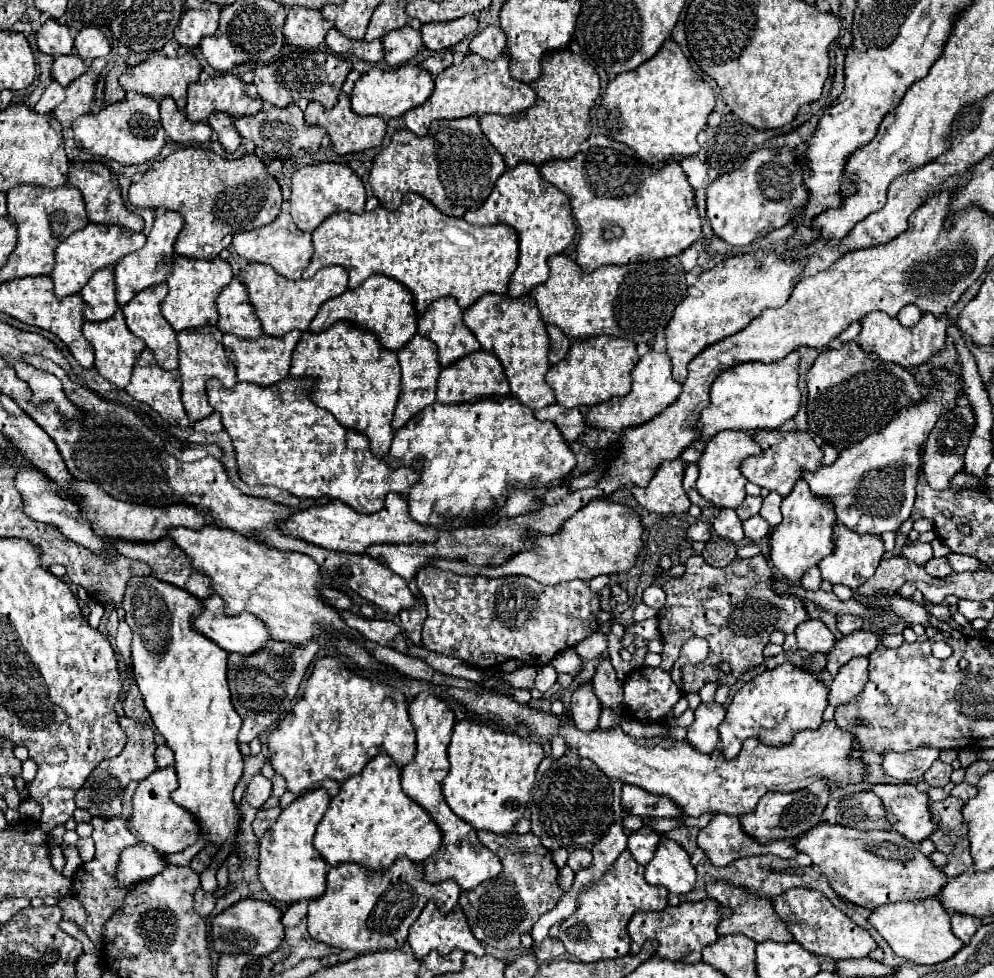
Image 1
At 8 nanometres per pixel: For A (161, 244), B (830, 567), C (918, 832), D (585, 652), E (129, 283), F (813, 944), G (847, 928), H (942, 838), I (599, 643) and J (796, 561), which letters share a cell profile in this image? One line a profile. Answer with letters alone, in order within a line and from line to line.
A E
B
C
D I
F G
H
J

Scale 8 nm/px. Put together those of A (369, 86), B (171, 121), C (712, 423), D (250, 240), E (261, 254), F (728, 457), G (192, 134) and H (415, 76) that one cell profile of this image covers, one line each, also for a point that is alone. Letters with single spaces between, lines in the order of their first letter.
A H
B G
C
D E
F

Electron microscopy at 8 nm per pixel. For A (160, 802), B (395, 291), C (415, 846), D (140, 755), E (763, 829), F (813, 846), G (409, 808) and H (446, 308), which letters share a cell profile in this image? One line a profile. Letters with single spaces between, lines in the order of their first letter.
A
B
C G
D
E
F
H

